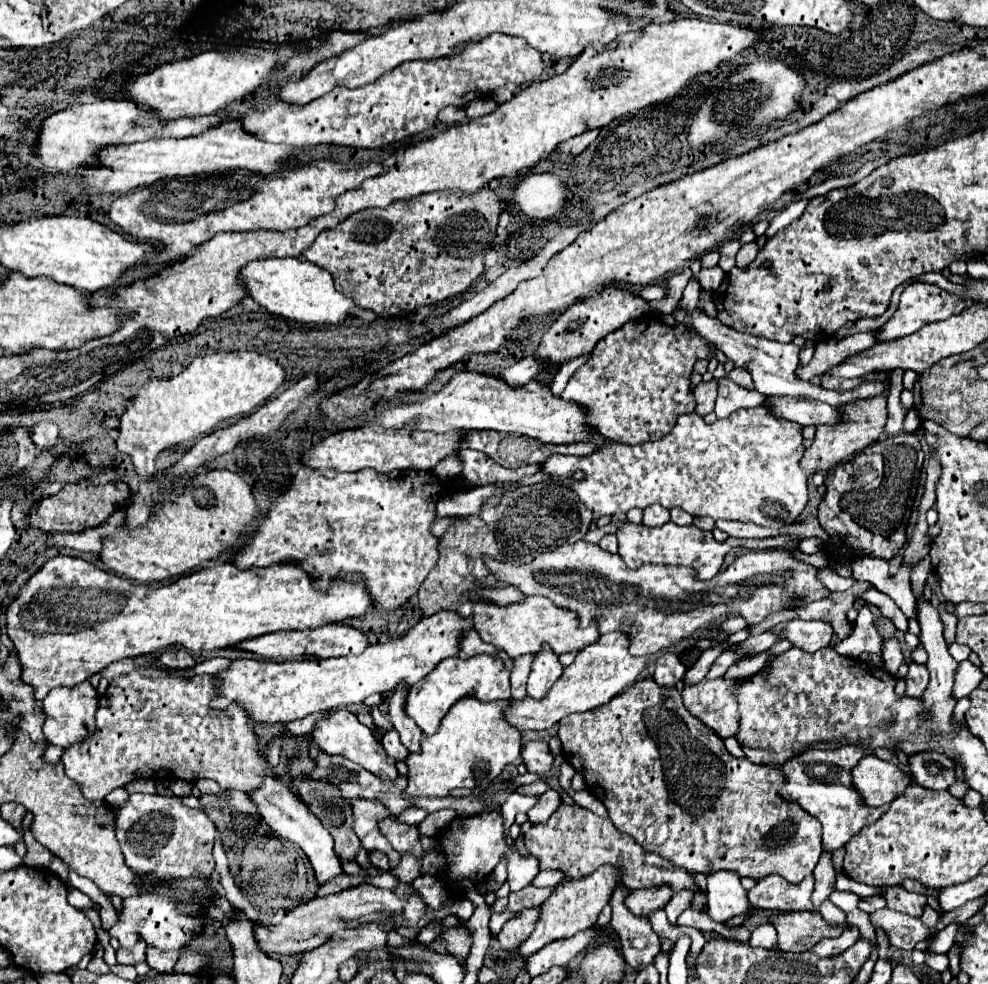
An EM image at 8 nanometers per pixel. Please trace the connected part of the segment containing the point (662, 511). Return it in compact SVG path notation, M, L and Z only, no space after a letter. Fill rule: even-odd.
M649 505L645 511L643 511L643 525L649 525L649 527L661 527L669 521L669 509L661 507L661 505Z

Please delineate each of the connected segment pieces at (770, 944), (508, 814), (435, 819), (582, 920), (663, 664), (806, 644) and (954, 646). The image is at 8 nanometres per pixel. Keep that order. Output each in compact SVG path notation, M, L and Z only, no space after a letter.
M759 925L749 939L751 947L763 947L763 949L775 949L775 927L773 925Z
M514 792L507 798L500 808L504 821L505 836L509 833L511 825L515 822L516 814L527 813L531 807L539 802L539 797L541 796L522 796Z
M441 809L441 811L435 811L435 813L429 813L425 821L419 823L419 833L421 835L431 835L431 833L437 833L441 829L445 829L453 819L455 819L455 809Z
M599 867L595 873L591 873L583 881L563 881L553 891L553 895L541 905L541 915L539 915L535 931L529 935L527 941L523 941L523 945L517 947L515 955L525 959L525 957L537 953L541 947L545 947L551 941L573 937L575 933L595 925L601 909L609 903L611 891L615 889L615 885L619 885L617 869L615 867Z
M665 653L655 663L655 675L653 675L653 679L657 681L657 685L673 687L679 679L683 679L685 671L687 671L685 665L681 663L681 659L675 653Z
M793 619L793 621L787 623L787 627L783 631L783 637L789 639L795 647L813 653L813 651L819 651L819 649L831 645L833 629L825 621Z
M956 642L950 644L948 646L948 651L950 655L958 662L962 662L966 659L968 659L971 649L967 647L966 645L959 645Z

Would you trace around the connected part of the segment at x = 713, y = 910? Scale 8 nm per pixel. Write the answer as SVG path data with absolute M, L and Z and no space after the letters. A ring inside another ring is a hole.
M715 871L707 875L707 913L713 921L725 923L749 909L747 891L739 883L739 875L731 871Z

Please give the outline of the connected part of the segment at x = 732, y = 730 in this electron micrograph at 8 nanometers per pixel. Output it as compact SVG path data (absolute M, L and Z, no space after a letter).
M701 679L699 683L685 683L683 705L687 711L703 721L717 737L727 739L739 733L739 705L735 685L743 679Z

